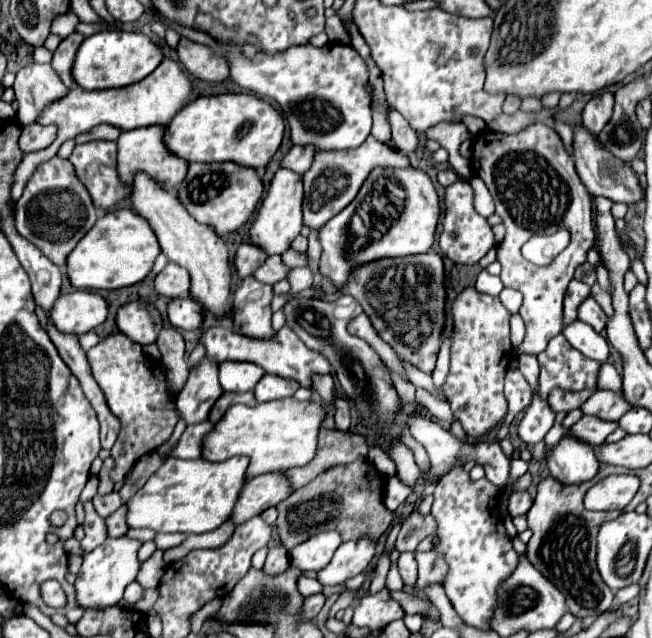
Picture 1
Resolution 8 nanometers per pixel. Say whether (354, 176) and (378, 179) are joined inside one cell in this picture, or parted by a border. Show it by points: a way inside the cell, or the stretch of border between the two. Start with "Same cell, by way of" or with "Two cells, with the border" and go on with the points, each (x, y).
Two cells, with the border (319, 230), (329, 220), (332, 220), (333, 216), (342, 212), (351, 204), (359, 193), (361, 186), (374, 169), (378, 167), (398, 169), (411, 167)

